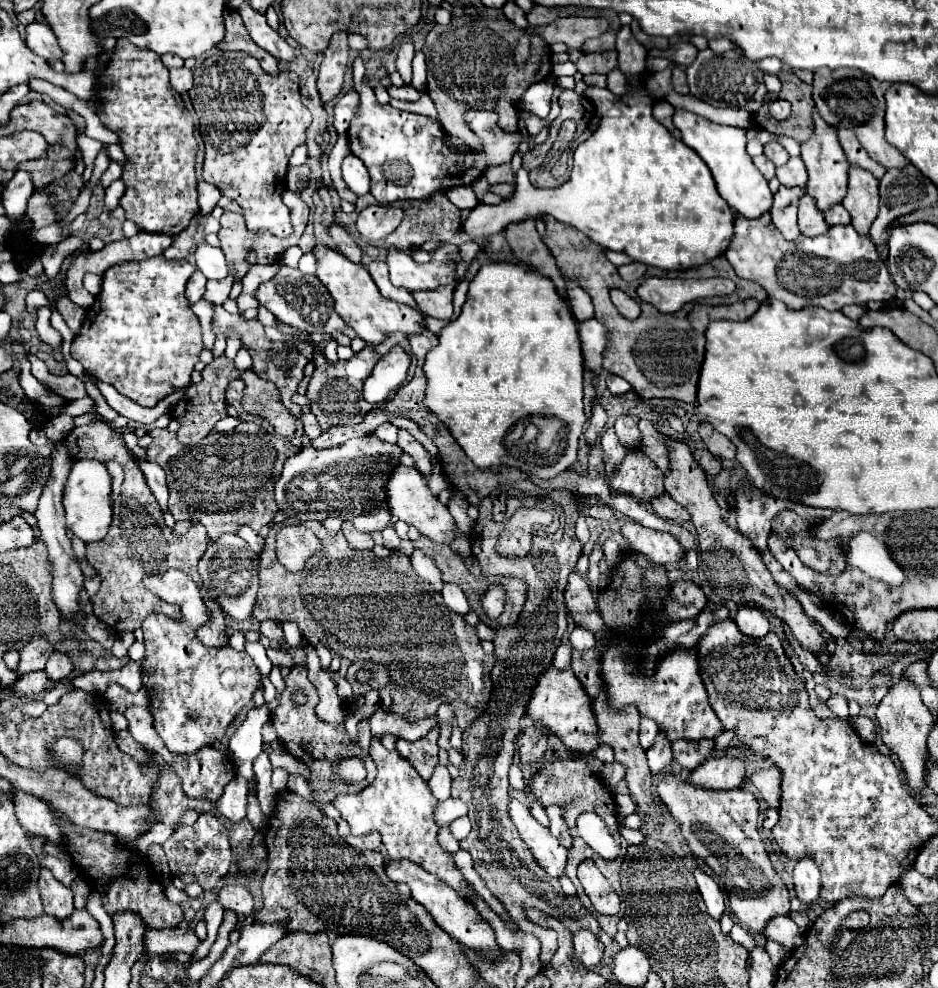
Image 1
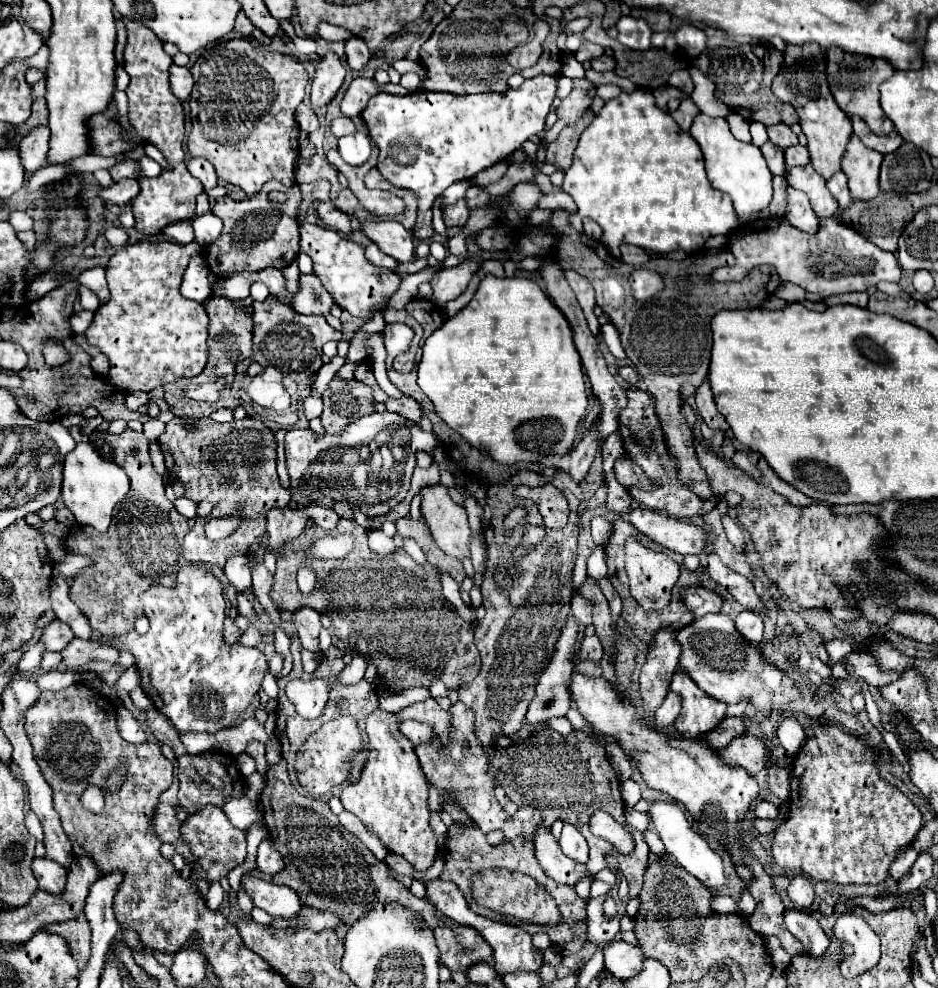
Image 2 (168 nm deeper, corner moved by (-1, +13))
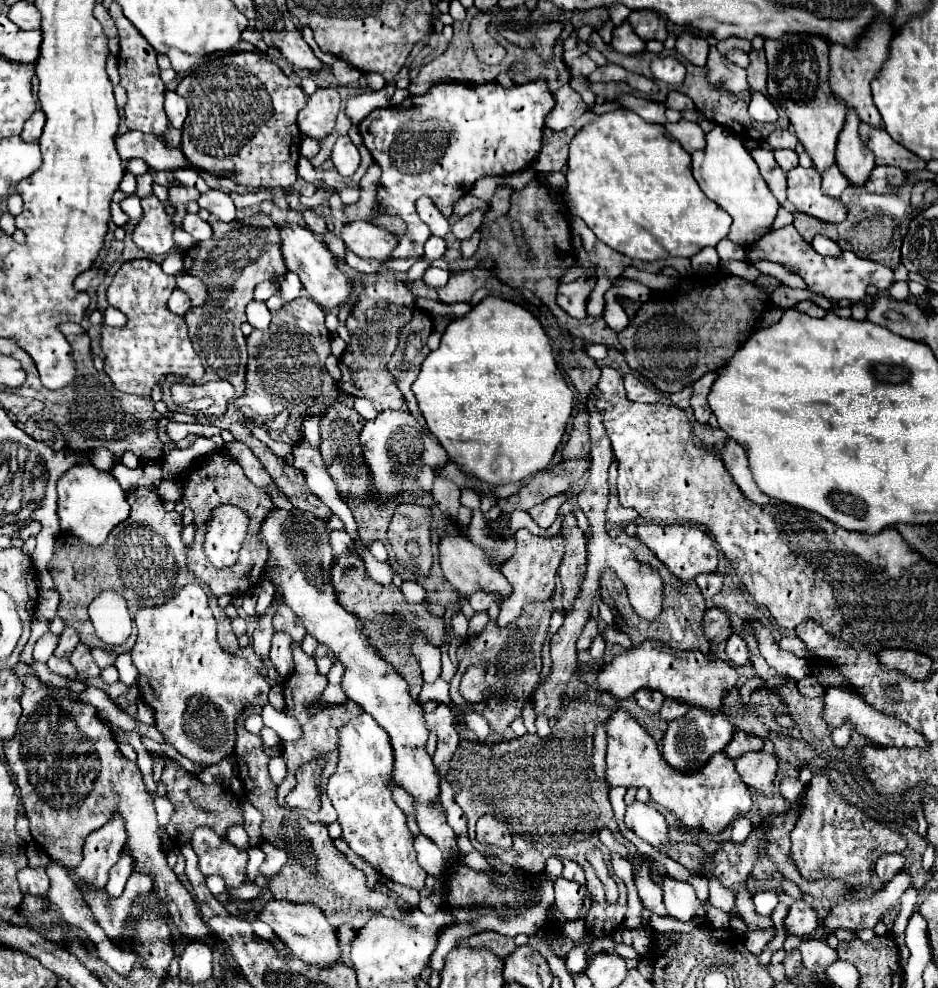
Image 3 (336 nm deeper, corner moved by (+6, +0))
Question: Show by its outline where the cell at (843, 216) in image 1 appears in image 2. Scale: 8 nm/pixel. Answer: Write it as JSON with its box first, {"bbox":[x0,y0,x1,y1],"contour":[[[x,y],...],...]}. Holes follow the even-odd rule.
{"bbox":[827,171,851,211],"contour":[[[843,171],[835,173],[835,177],[827,181],[827,189],[829,189],[831,195],[837,199],[839,211],[843,211],[843,209],[851,203],[851,195],[849,195],[849,189],[847,189],[847,177],[845,177]]]}

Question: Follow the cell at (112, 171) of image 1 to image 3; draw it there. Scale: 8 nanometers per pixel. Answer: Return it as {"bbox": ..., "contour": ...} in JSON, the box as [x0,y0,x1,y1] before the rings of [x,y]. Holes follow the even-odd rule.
{"bbox":[136,174,152,198],"contour":[[[142,174],[136,178],[138,180],[138,188],[136,188],[136,196],[144,198],[148,194],[152,194],[152,176],[150,174]]]}

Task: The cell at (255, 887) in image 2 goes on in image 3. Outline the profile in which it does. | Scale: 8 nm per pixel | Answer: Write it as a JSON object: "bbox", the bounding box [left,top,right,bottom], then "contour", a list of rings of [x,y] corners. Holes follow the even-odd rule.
{"bbox":[260,900,342,968],"contour":[[[270,900],[264,906],[260,920],[266,922],[276,932],[276,936],[292,950],[292,954],[298,956],[300,960],[320,966],[320,968],[328,968],[328,966],[342,962],[338,938],[336,938],[336,928],[332,928],[328,924],[322,910],[316,908],[314,904],[292,904],[292,902],[284,902],[284,900],[282,902]]]}

